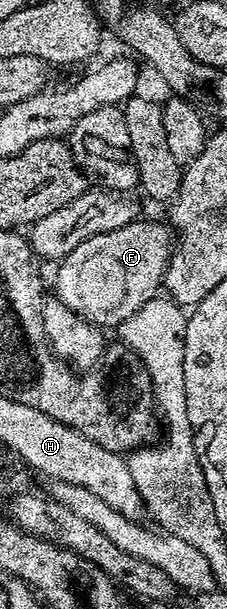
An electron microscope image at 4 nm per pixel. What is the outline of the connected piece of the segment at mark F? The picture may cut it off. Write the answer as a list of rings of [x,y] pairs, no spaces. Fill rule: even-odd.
[[[139,218],[121,229],[86,238],[59,261],[54,296],[83,320],[97,326],[119,326],[161,291],[174,247],[173,229],[164,224]]]

